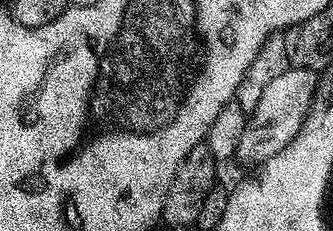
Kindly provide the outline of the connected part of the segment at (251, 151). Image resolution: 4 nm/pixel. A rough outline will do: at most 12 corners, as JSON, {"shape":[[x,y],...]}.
{"shape":[[314,70],[266,80],[235,146],[240,159],[273,157],[312,106]]}

